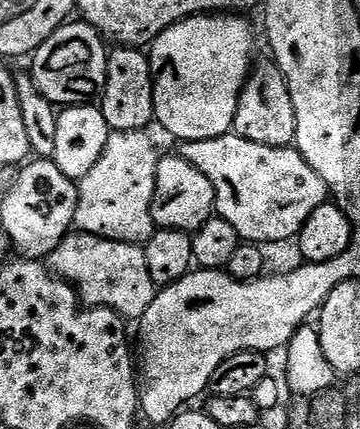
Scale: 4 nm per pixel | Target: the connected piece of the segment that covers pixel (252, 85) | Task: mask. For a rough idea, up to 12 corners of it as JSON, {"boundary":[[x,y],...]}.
{"boundary":[[274,61],[256,62],[239,95],[234,134],[290,147],[297,117]]}

